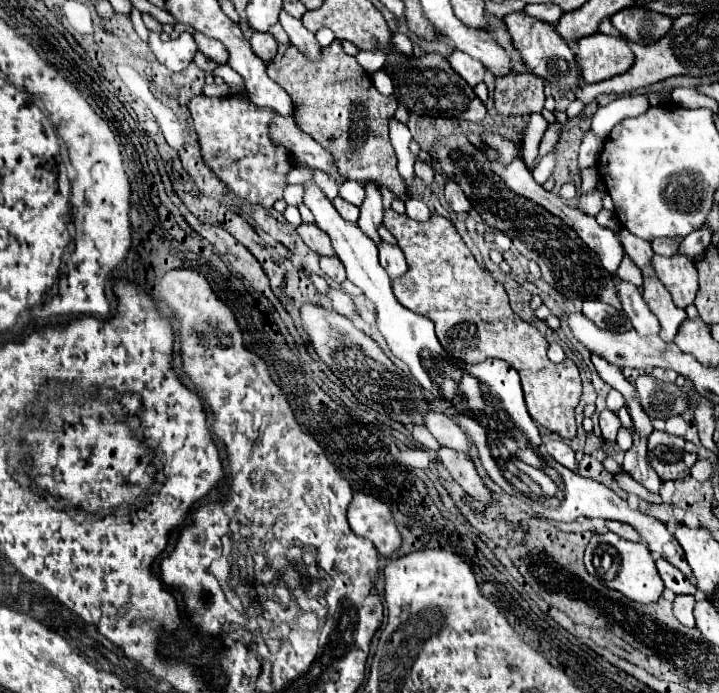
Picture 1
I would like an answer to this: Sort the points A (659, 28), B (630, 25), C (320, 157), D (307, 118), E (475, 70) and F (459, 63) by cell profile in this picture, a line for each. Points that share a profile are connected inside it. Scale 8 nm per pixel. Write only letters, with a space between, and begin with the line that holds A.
A B
C
D
E F

